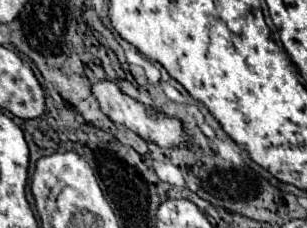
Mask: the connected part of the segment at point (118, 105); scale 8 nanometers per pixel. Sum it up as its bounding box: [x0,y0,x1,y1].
[91,82,187,148]

